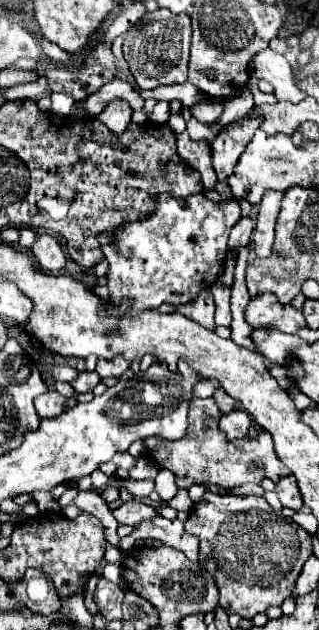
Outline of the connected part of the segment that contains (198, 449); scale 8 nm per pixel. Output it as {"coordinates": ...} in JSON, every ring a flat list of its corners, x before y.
{"coordinates":[[212,397,190,401,186,437,182,437,178,441,148,437,144,441,146,457,152,459,160,469,172,471,176,475,176,485,180,489,188,489,190,485,202,485,202,487,216,485,216,487,224,487,224,489,234,489,244,483,260,485,262,479,272,479,274,483,278,483,282,477,290,475,290,469,286,469,282,465,282,461,278,461,270,435,266,431,258,433,258,437,254,437,254,439,244,439,244,441,232,443,232,441,226,441,226,436,218,429,221,416]]}

